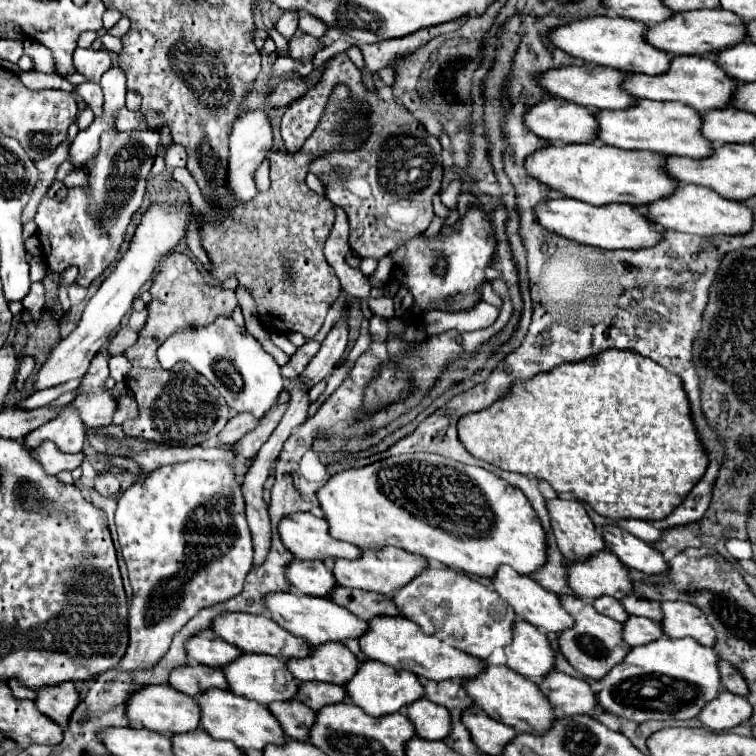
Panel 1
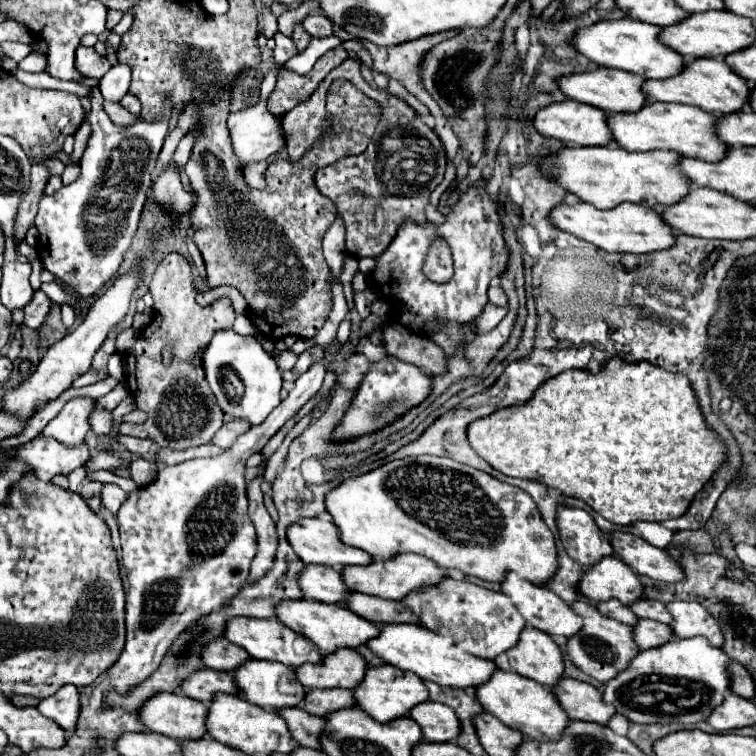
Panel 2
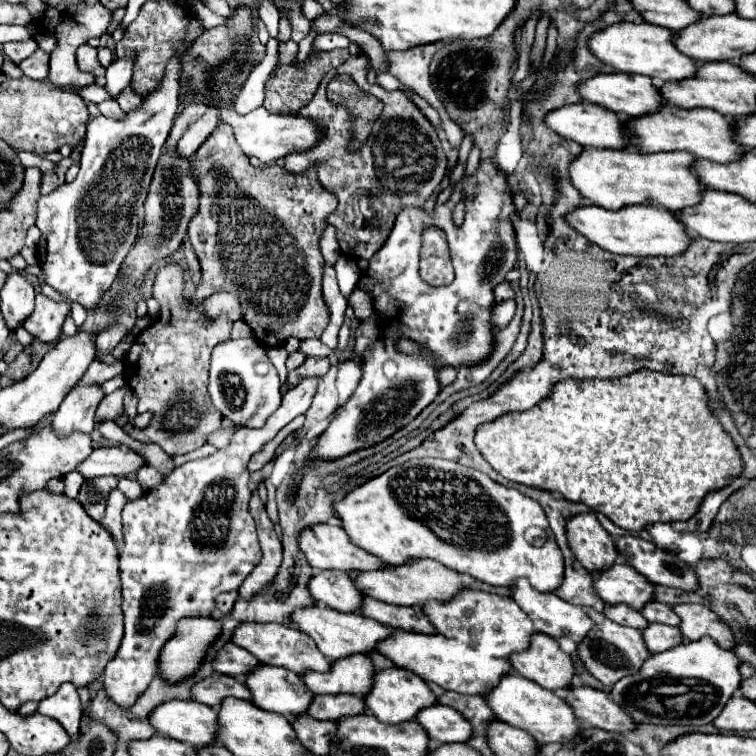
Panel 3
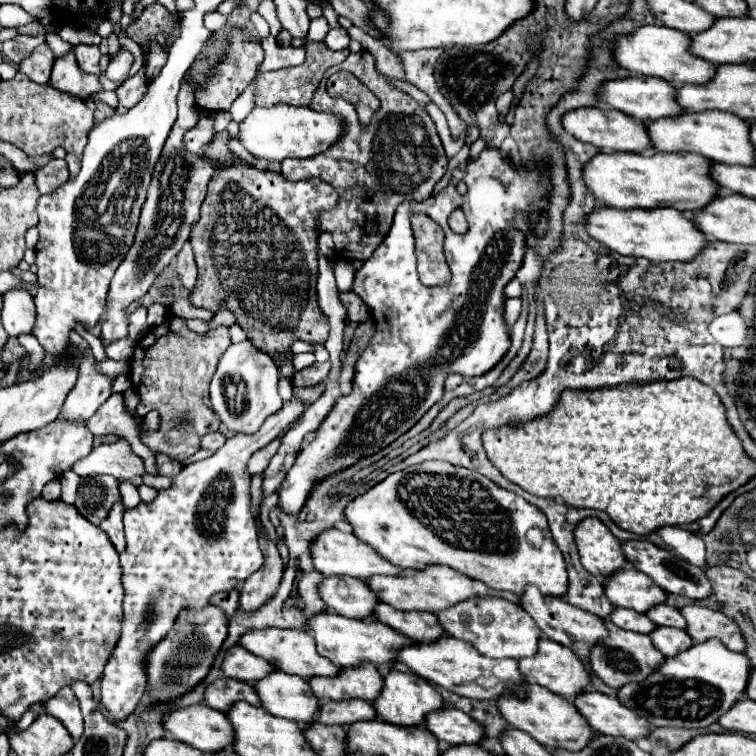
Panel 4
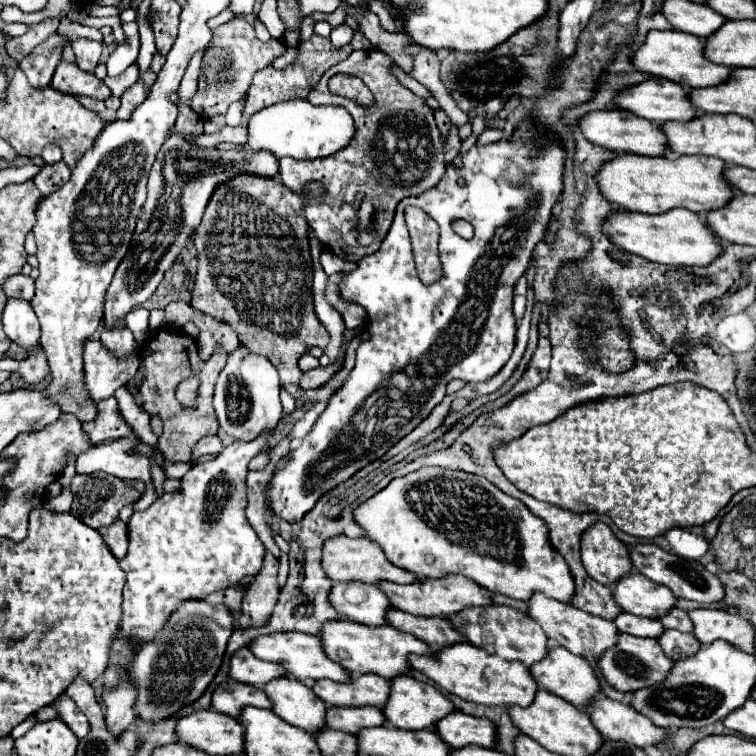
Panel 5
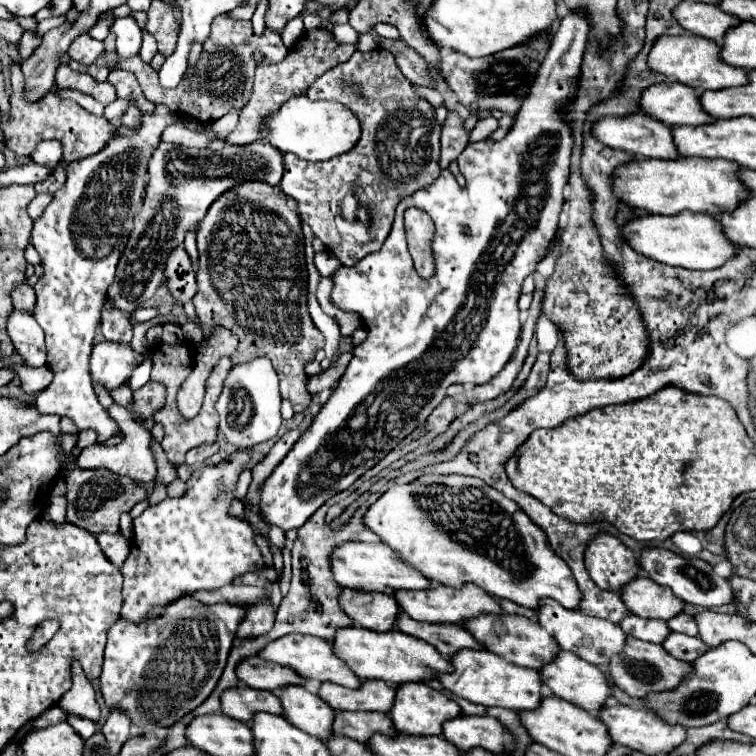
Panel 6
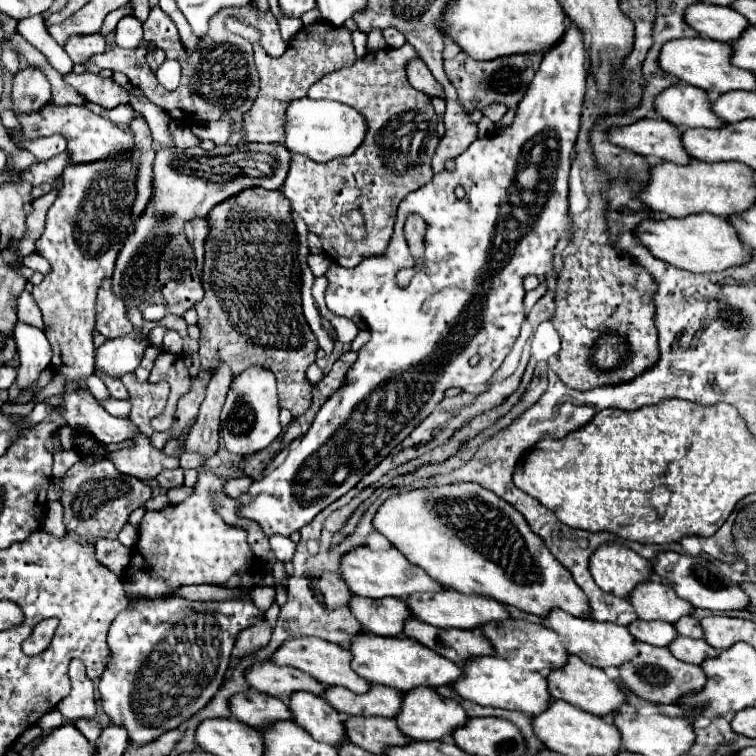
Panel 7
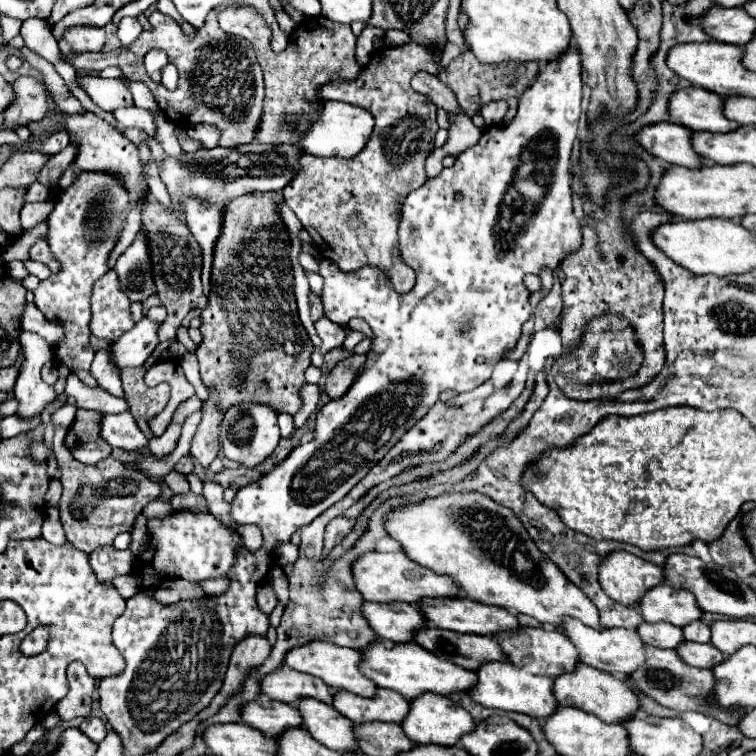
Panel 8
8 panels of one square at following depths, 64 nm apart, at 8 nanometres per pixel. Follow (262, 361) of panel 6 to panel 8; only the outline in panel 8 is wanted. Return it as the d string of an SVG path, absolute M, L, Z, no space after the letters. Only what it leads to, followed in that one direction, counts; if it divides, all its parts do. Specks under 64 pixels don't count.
M242 402L242 404L230 406L224 414L222 424L220 424L220 444L222 444L224 454L230 460L234 460L238 464L244 464L248 468L254 468L256 464L260 464L278 446L280 428L278 428L276 416L278 414L272 410L270 404Z

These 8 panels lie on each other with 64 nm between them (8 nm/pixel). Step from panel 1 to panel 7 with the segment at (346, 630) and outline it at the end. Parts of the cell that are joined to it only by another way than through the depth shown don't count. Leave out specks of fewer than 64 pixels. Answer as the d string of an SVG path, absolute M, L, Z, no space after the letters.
M368 632L354 634L348 652L352 654L352 670L368 680L370 684L384 684L396 688L398 692L408 692L418 686L450 686L454 680L462 676L458 664L446 660L444 656L424 648L424 644L408 638L408 636L376 636Z

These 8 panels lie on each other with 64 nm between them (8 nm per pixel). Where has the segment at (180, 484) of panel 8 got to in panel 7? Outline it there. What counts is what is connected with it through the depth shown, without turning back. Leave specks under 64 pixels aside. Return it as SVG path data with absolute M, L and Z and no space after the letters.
M164 470L164 472L160 472L160 474L156 476L158 484L164 486L164 488L174 488L174 486L184 484L182 478L184 478L184 472L182 472L182 470Z

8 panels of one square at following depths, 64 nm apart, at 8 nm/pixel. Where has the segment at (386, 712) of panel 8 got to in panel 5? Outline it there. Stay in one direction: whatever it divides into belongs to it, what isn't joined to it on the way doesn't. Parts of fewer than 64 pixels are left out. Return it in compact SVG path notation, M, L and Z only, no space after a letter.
M358 674L350 682L316 680L314 694L330 706L376 706L388 698L388 680L378 674Z

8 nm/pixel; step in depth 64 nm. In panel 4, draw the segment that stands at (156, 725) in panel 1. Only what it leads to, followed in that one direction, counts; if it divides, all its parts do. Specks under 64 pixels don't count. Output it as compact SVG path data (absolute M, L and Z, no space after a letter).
M206 704L166 712L162 728L170 738L190 744L206 754L216 752L216 748L232 746L232 726L228 724L228 718Z

